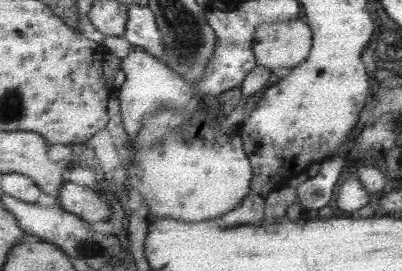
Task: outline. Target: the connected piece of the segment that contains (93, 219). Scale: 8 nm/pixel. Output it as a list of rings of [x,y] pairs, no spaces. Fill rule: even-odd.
[[[66,182],[61,195],[57,199],[58,204],[67,211],[77,214],[89,223],[105,222],[112,218],[114,210],[108,204],[108,198],[103,193],[98,193],[91,187],[80,186],[73,182]]]

